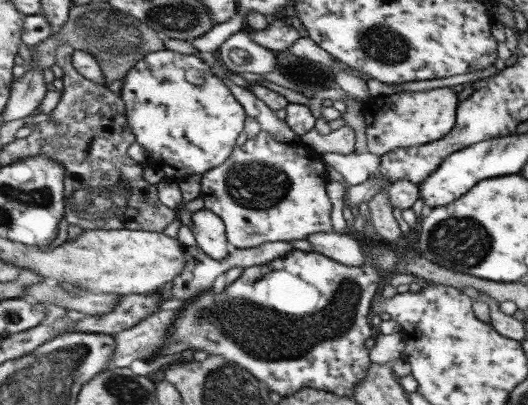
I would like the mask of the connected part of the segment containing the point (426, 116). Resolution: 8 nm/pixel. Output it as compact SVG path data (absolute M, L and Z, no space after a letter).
M434 88L395 92L366 103L363 107L366 151L380 157L391 150L409 149L443 138L455 124L457 97L451 88Z

